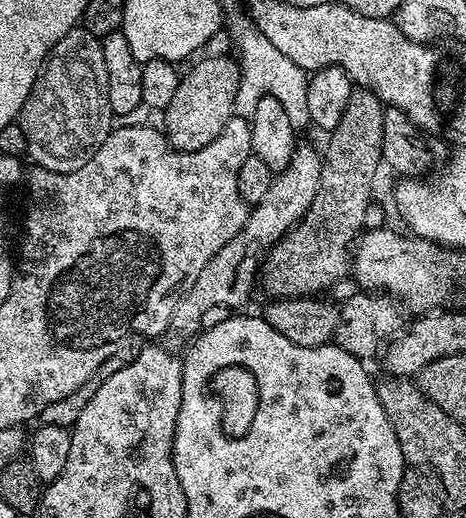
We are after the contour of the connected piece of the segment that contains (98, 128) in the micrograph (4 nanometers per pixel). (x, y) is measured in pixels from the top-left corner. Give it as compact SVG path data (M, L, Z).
M75 28L56 43L16 121L24 132L26 154L34 166L65 174L84 168L96 148L108 140L116 122L108 104L108 64L104 64L100 39Z

